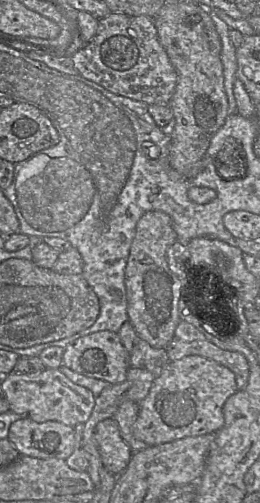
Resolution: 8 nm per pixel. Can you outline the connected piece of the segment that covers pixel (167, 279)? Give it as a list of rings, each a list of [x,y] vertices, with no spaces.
[[[161,211],[146,212],[137,222],[135,236],[130,246],[127,264],[125,268],[125,289],[127,300],[128,320],[136,331],[137,335],[154,348],[166,348],[173,338],[174,331],[181,321],[178,314],[178,302],[181,298],[184,306],[194,307],[195,301],[188,298],[186,292],[182,299],[182,284],[168,268],[166,251],[177,242],[177,235],[173,229],[171,218]]]

